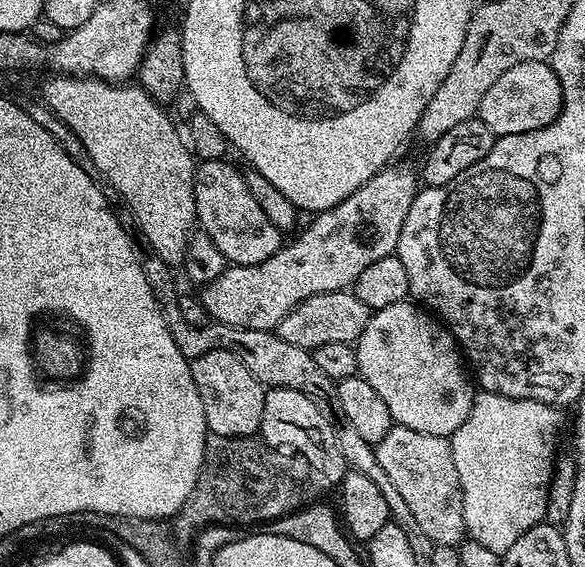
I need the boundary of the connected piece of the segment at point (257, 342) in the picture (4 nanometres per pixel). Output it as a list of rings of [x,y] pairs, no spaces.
[[[149,257],[149,260],[146,258],[142,262],[141,268],[155,293],[157,304],[163,313],[165,327],[171,333],[171,338],[175,340],[179,353],[183,353],[185,359],[190,361],[198,359],[208,351],[231,353],[235,357],[239,357],[239,361],[243,361],[243,365],[247,365],[247,369],[251,369],[251,373],[266,389],[286,387],[287,389],[299,389],[305,394],[318,393],[317,391],[319,391],[324,395],[330,407],[328,407],[328,410],[334,416],[337,416],[339,422],[345,422],[345,427],[333,427],[333,431],[356,430],[349,421],[340,416],[342,405],[339,404],[336,382],[327,377],[315,365],[312,352],[308,348],[300,348],[297,345],[291,345],[288,341],[283,341],[283,338],[277,335],[276,331],[239,329],[238,327],[215,322],[210,322],[208,327],[187,325],[187,321],[183,321],[183,317],[179,317],[179,309],[177,308],[179,290],[177,291],[177,283],[173,280],[174,268],[170,264],[164,263],[159,257]]]

